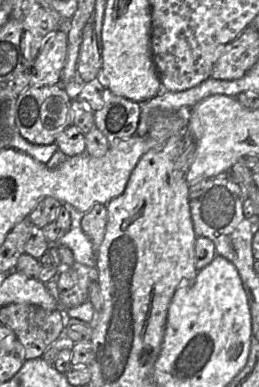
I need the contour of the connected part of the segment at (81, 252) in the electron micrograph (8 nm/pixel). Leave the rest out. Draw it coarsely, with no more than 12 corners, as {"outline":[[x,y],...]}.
{"outline":[[64,204],[71,227],[48,247],[69,247],[75,262],[96,267],[93,243],[81,227],[82,212]]}

